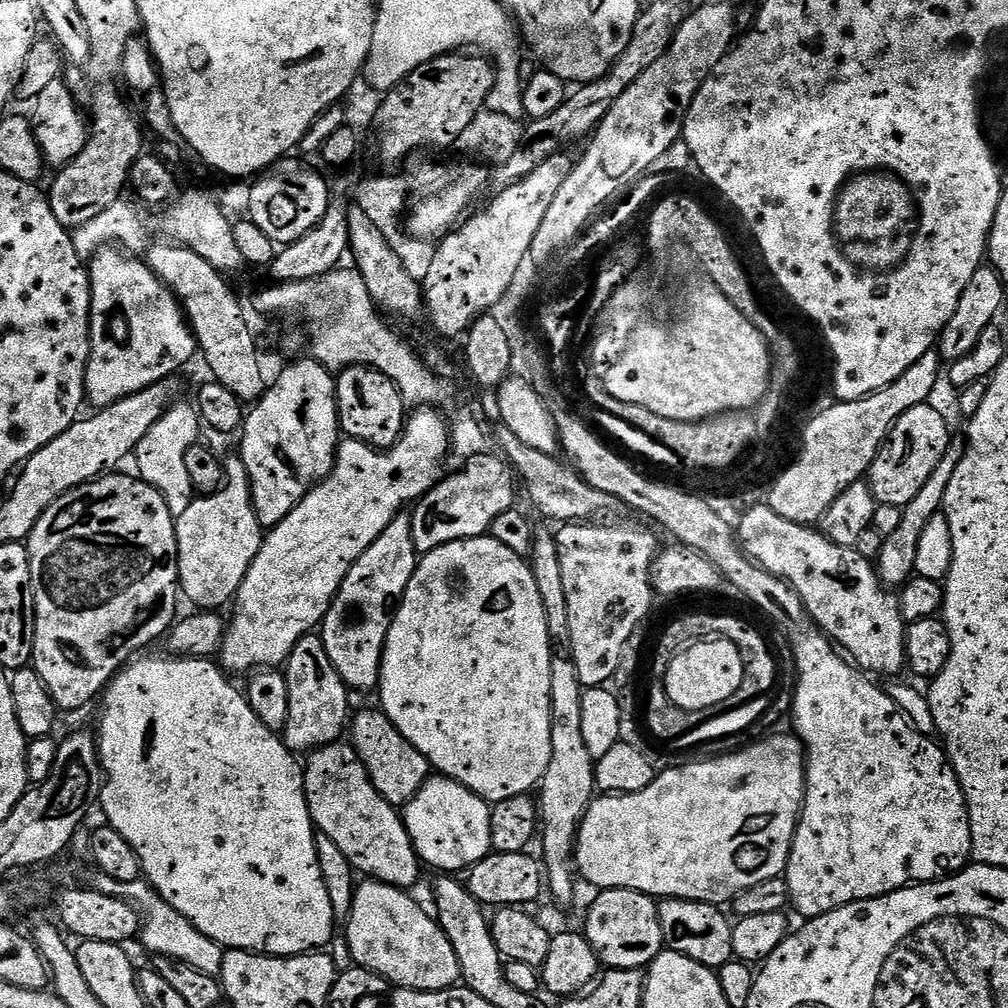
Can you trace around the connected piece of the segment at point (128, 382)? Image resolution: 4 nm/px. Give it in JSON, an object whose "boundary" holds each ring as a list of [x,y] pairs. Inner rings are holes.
{"boundary":[[[109,246],[100,249],[90,261],[88,268],[88,281],[92,283],[92,349],[88,359],[88,370],[86,372],[86,382],[84,391],[87,399],[96,403],[97,409],[107,408],[109,404],[116,404],[122,398],[126,398],[135,392],[141,392],[144,388],[149,388],[151,384],[157,384],[160,380],[167,380],[175,377],[176,371],[183,364],[188,364],[192,360],[192,355],[197,355],[198,345],[196,335],[192,333],[192,325],[188,322],[188,317],[184,315],[184,309],[180,307],[180,301],[176,295],[168,289],[159,278],[152,273],[151,268],[143,259],[137,258],[132,254],[125,254],[119,247]]]}

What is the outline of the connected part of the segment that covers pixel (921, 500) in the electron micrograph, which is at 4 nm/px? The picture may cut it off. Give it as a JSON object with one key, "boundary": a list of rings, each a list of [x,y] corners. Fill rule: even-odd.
{"boundary":[[[953,435],[949,439],[946,454],[942,462],[934,466],[934,474],[926,478],[926,486],[922,486],[922,490],[914,494],[912,501],[904,505],[902,523],[894,530],[894,534],[884,538],[882,554],[878,554],[874,563],[881,582],[886,586],[902,586],[907,580],[912,579],[918,562],[918,541],[922,539],[922,529],[926,526],[926,522],[930,522],[930,518],[941,515],[946,498],[946,486],[950,486],[950,478],[954,478],[954,470],[958,470],[958,462],[962,462],[965,447],[966,440],[963,435]]]}

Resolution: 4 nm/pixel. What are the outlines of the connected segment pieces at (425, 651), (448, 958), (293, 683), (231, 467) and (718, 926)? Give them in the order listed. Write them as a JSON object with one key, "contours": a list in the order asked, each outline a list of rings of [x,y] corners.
{"contours":[[[[485,534],[476,536],[473,540],[455,540],[446,546],[438,546],[433,552],[425,552],[419,557],[414,574],[410,578],[410,582],[406,586],[404,596],[400,599],[399,605],[392,617],[392,625],[390,626],[390,634],[386,634],[386,646],[382,654],[382,666],[380,667],[380,682],[378,685],[378,693],[380,692],[380,704],[384,715],[390,718],[390,722],[394,722],[394,726],[413,746],[428,759],[429,765],[439,775],[448,776],[452,780],[457,780],[462,786],[466,786],[474,794],[478,794],[483,800],[488,801],[489,805],[502,802],[506,798],[514,798],[515,796],[527,796],[539,785],[546,774],[546,766],[550,766],[550,658],[552,657],[552,647],[550,646],[550,633],[546,630],[546,606],[542,606],[542,594],[538,594],[538,582],[534,582],[534,574],[532,573],[529,561],[525,557],[514,554],[514,550],[510,550],[506,546],[502,546],[502,542],[492,539],[491,535]]],[[[381,880],[357,883],[346,928],[351,959],[359,967],[384,977],[389,985],[440,992],[460,980],[458,958],[450,938],[446,938],[429,909],[427,912],[405,889],[383,884]]],[[[309,634],[300,639],[283,673],[290,690],[290,718],[282,733],[287,748],[297,754],[311,754],[318,748],[337,743],[350,724],[350,689],[338,670],[334,670],[334,662],[330,662],[330,654],[326,654],[326,646],[319,635]]],[[[239,458],[225,459],[224,474],[224,485],[217,492],[196,498],[186,509],[186,514],[176,518],[180,590],[182,596],[196,604],[200,610],[220,610],[223,604],[228,606],[233,603],[236,591],[242,586],[266,535],[252,505],[252,487],[244,461]]],[[[667,898],[661,899],[659,906],[658,918],[662,922],[662,938],[667,951],[677,952],[686,958],[694,958],[694,962],[713,970],[719,970],[734,959],[732,954],[733,921],[728,920],[723,907],[706,902]]]]}

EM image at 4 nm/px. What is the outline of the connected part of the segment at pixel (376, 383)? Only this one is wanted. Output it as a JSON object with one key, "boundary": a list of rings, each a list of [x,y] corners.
{"boundary":[[[353,364],[336,376],[336,405],[340,431],[349,440],[361,440],[372,448],[387,450],[400,440],[406,423],[406,405],[398,386],[373,368]]]}

